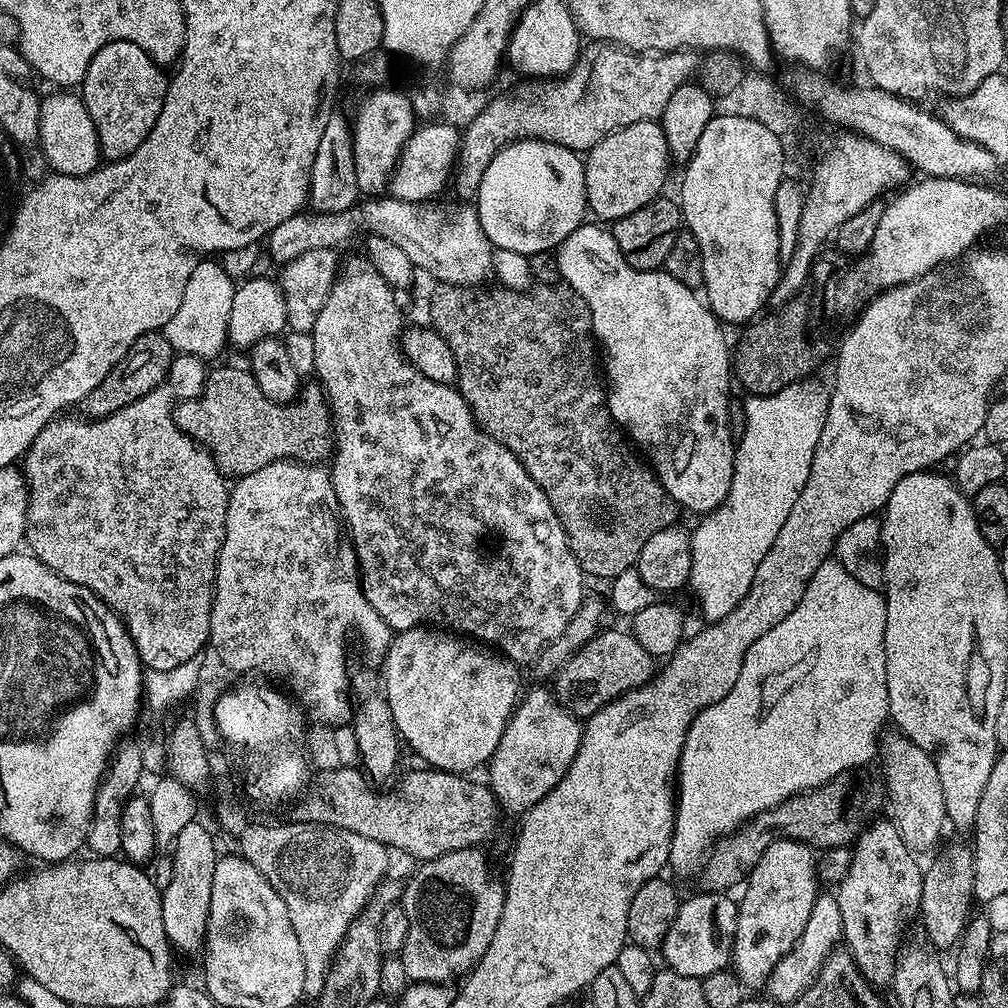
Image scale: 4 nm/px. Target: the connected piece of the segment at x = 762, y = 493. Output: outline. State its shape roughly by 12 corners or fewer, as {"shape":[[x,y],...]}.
{"shape":[[829,389],[749,395],[730,494],[691,529],[687,587],[726,618],[786,526]]}

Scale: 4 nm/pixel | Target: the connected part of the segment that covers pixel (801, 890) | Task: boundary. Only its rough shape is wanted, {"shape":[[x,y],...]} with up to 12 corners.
{"shape":[[774,840],[743,881],[731,967],[763,989],[802,938],[818,856]]}

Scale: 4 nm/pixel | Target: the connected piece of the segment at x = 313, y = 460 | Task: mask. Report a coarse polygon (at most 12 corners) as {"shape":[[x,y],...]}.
{"shape":[[216,368],[172,416],[228,478],[334,451],[319,383],[291,404]]}

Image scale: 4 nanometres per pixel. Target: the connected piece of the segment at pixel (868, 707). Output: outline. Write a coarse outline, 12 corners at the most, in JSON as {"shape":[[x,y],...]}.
{"shape":[[835,558],[692,720],[671,871],[871,765],[886,602]]}

